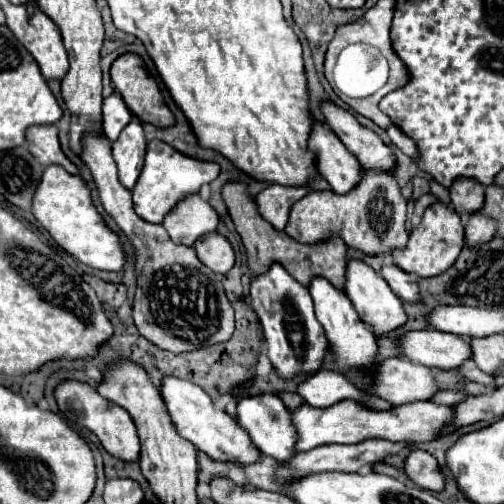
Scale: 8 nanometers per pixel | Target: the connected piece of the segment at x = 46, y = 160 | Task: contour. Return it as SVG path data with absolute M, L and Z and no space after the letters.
M44 124L44 126L30 126L26 130L26 142L30 154L42 162L42 166L58 164L68 174L76 174L78 168L64 156L60 142L58 142L58 128L56 124Z

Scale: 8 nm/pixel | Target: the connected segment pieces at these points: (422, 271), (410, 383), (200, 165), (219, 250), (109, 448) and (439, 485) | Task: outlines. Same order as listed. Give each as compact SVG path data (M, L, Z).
M438 202L424 212L420 226L410 234L408 246L404 250L394 250L392 258L394 264L404 272L416 274L418 278L432 278L444 274L456 262L462 246L464 246L464 226L460 216L448 206Z
M388 358L380 362L374 386L368 390L370 394L388 400L392 406L402 406L406 402L432 400L440 388L432 368L410 362L408 358Z
M152 140L148 142L148 148L146 148L146 160L144 160L140 178L132 188L134 210L142 220L160 224L164 216L174 208L174 204L178 204L186 194L198 192L204 182L212 182L218 176L218 172L220 168L216 162L198 162L194 158L180 154L178 150L174 150L162 140Z
M218 232L206 234L206 238L198 238L198 242L194 242L194 250L200 262L214 272L226 274L234 266L234 250L230 242Z
M74 380L62 382L56 388L54 394L56 394L56 402L58 402L60 412L70 422L94 432L108 454L112 454L114 458L118 458L122 462L138 462L138 458L140 458L140 440L138 440L136 426L134 426L130 414L126 414L126 410L108 402L106 398L102 398L94 388L90 388L84 382L74 382Z
M424 450L412 452L406 460L404 470L420 488L434 490L434 492L444 490L446 482L444 482L444 476L440 472L440 466L432 454L428 454Z

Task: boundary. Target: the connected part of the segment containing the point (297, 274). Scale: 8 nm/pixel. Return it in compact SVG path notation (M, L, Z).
M240 182L226 184L224 190L222 190L222 196L224 196L224 202L228 206L228 212L230 212L232 220L234 220L236 232L240 234L242 244L246 248L246 254L248 254L248 270L250 270L250 276L252 278L256 278L258 274L264 274L276 262L276 264L282 264L284 270L294 280L298 280L302 286L306 286L306 288L310 286L312 278L322 276L334 288L344 290L344 278L346 278L346 246L344 246L344 242L340 238L332 238L328 242L320 242L320 244L314 244L314 246L306 246L306 244L300 244L296 240L288 238L284 232L276 232L258 214L256 204L246 194L246 186L240 184Z

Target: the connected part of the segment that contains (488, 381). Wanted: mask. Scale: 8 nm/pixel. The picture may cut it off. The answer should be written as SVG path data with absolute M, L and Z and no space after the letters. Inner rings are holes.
M470 360L470 362L466 362L462 368L458 368L458 372L462 374L462 376L466 376L468 380L474 380L474 382L480 382L480 384L484 384L484 386L488 386L488 388L498 388L498 384L496 384L496 380L492 378L492 376L488 376L488 374L484 374L484 372L480 372L476 366L474 366L474 362Z

